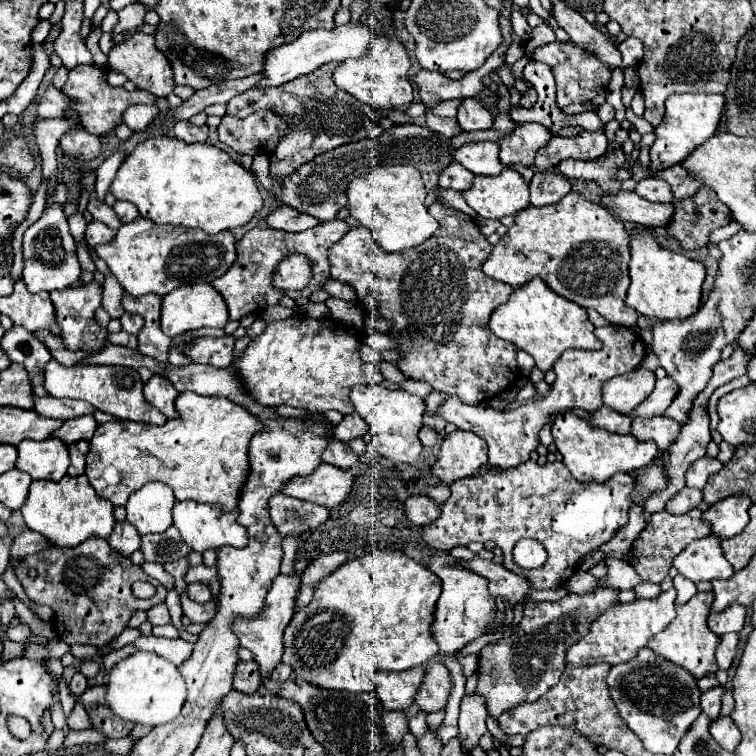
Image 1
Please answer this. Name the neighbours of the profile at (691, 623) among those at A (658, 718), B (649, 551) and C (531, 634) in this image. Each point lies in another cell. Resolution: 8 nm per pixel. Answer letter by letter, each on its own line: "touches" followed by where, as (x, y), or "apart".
A: touches (671, 662)
B: apart
C: apart

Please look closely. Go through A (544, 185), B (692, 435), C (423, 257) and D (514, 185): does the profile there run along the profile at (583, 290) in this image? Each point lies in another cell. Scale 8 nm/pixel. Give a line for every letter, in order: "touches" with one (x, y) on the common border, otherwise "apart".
A: touches (551, 203)
B: apart
C: touches (492, 277)
D: touches (523, 209)

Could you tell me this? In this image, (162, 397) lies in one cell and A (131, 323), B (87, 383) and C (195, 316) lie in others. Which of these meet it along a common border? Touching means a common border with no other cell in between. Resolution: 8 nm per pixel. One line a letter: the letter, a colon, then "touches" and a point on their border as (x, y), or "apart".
A: apart
B: touches (151, 404)
C: apart

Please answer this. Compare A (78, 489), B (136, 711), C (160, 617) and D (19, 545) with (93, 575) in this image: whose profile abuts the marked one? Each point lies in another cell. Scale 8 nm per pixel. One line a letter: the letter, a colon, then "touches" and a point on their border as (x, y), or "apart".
A: touches (79, 544)
B: apart
C: touches (155, 604)
D: touches (36, 551)

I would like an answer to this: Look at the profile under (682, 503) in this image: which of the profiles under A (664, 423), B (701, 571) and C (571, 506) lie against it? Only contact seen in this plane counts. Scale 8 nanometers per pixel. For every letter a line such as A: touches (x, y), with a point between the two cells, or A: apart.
A: apart
B: apart
C: apart

